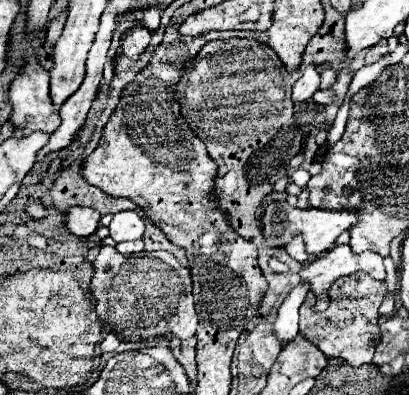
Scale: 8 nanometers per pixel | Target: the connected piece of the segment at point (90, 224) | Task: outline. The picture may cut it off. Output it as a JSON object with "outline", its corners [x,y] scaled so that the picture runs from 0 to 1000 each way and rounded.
{"outline":[[[176,524],[166,534],[161,575],[171,590],[181,590],[191,600],[220,600],[240,580],[240,559],[244,559],[240,534],[215,529],[215,524]]]}

